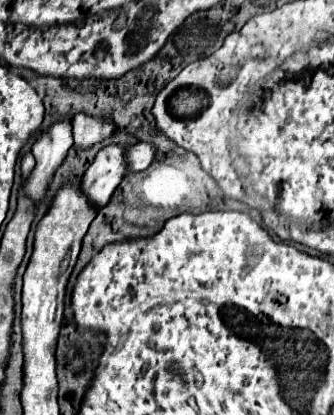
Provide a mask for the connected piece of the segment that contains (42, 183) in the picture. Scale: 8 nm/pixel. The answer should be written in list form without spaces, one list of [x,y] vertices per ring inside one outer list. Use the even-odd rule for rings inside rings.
[[[68,119],[54,123],[48,131],[42,133],[42,137],[32,147],[32,153],[36,157],[36,167],[26,179],[22,191],[30,201],[34,201],[36,207],[46,197],[48,183],[52,181],[56,169],[66,159],[70,147],[72,147],[72,125]]]

